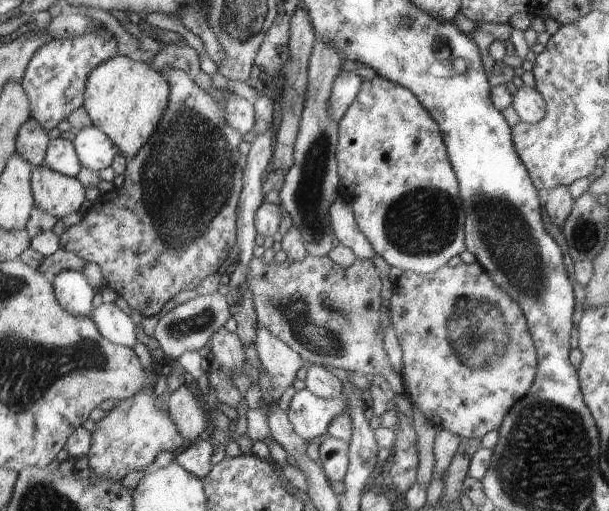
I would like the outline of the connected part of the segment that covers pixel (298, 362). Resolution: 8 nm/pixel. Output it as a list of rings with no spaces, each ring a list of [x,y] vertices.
[[[263,324],[256,325],[256,336],[254,341],[257,350],[260,365],[269,374],[269,383],[273,389],[269,389],[268,395],[275,401],[278,401],[282,393],[293,385],[296,379],[296,373],[301,367],[312,366],[300,353],[292,350],[286,343],[278,340]]]

